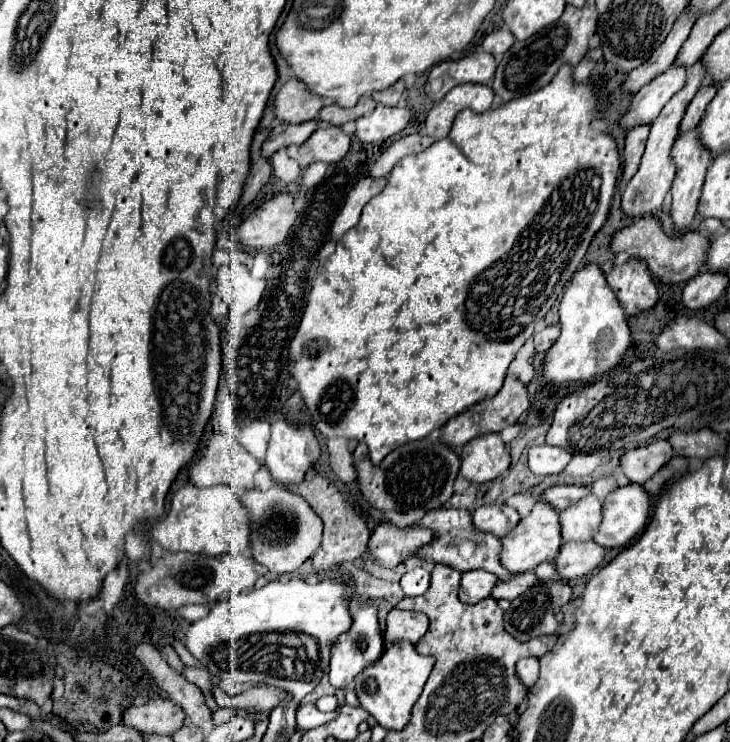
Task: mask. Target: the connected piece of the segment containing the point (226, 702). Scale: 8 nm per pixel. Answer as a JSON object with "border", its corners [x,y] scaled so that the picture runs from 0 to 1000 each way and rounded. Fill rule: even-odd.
{"border":[[[292,914],[289,919],[292,919],[292,941],[295,941],[295,946],[297,946],[300,951],[308,951],[308,954],[322,954],[319,941],[316,941],[316,938],[311,938],[311,935],[300,927],[300,916],[297,916],[297,914]]]}

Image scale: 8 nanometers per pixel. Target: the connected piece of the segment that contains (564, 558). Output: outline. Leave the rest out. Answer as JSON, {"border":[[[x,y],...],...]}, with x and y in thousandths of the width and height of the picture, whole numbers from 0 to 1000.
{"border":[[[812,728],[804,730],[771,730],[763,755],[758,755],[763,774],[774,782],[793,779],[812,771],[829,749],[829,739],[815,733]]]}

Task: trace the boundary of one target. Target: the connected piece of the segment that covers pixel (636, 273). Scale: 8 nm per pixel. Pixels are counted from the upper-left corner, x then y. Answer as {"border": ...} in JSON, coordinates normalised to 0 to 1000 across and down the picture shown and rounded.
{"border":[[[864,348],[856,356],[840,358],[832,369],[832,380],[862,426],[889,418],[900,407],[900,385],[878,348]]]}

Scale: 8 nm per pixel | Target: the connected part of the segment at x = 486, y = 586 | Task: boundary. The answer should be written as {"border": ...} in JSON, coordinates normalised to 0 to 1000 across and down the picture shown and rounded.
{"border":[[[642,768],[632,774],[629,809],[637,814],[653,814],[662,806],[673,803],[673,795],[681,784],[681,776],[664,768]]]}

